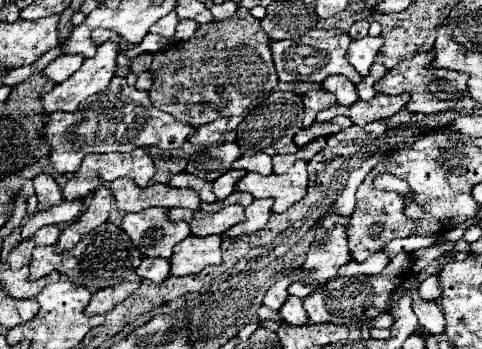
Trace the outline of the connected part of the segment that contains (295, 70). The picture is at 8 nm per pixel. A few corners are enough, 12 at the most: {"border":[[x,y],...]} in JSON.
{"border":[[344,30],[272,40],[280,82],[362,76],[346,62]]}

